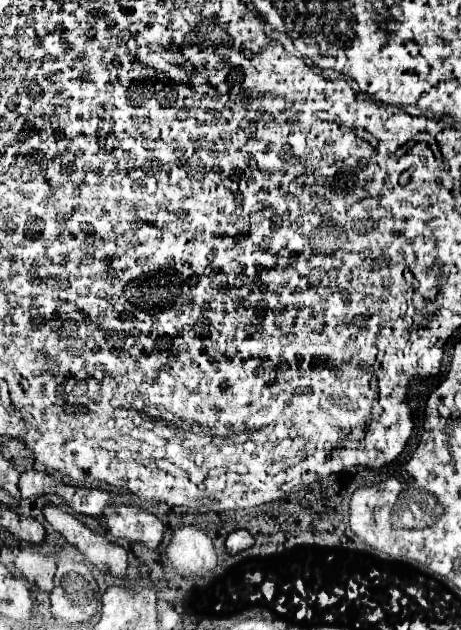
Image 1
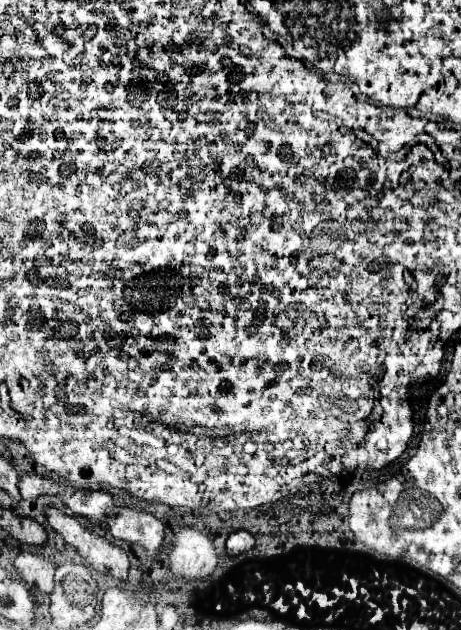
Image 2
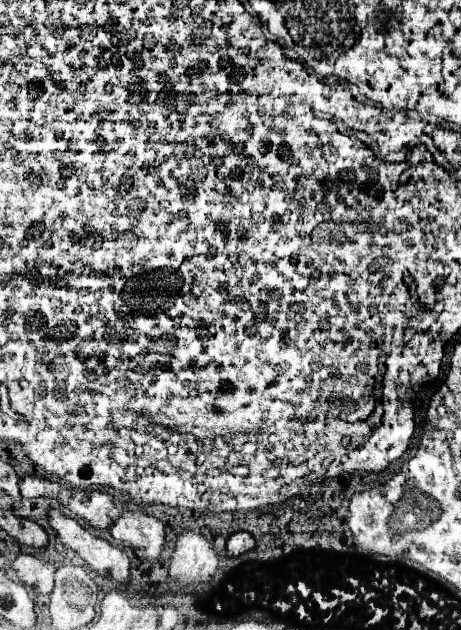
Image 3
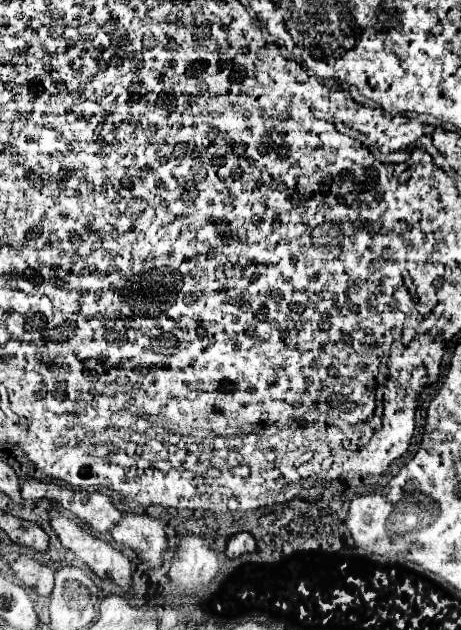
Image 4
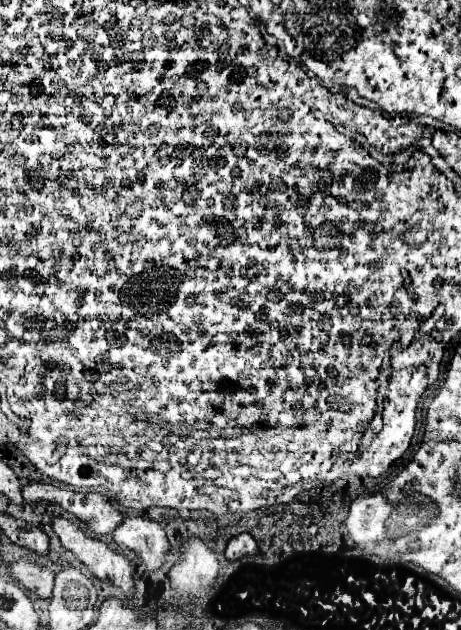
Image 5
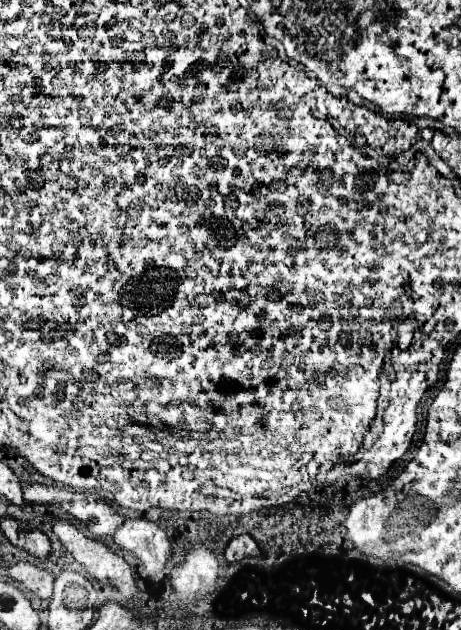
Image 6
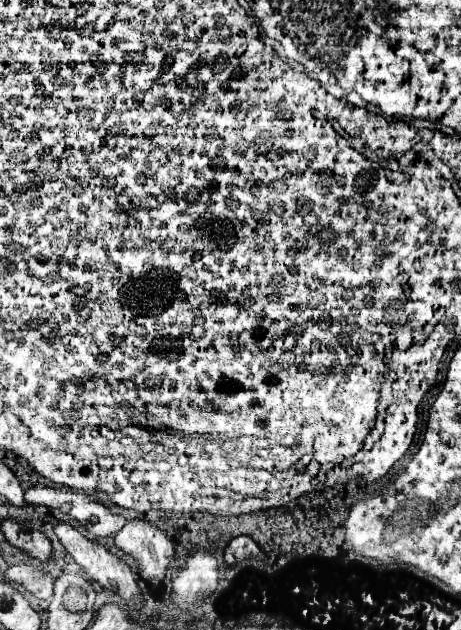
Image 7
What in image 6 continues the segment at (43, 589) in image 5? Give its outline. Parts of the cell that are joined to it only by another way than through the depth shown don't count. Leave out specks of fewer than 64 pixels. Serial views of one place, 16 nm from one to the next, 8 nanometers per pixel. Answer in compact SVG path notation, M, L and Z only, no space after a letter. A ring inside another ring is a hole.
M18 562L16 566L10 566L6 570L6 576L18 584L22 584L26 590L30 590L34 596L40 596L42 600L48 600L52 596L52 584L54 578L50 572L36 568L28 562Z

